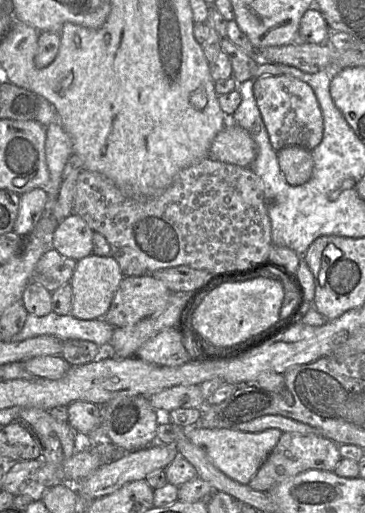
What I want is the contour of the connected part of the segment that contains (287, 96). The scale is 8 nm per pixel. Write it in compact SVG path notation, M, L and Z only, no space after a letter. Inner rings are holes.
M292 75L265 76L254 80L253 93L272 147L279 151L287 146L308 150L322 141L324 125L319 102L311 86Z

